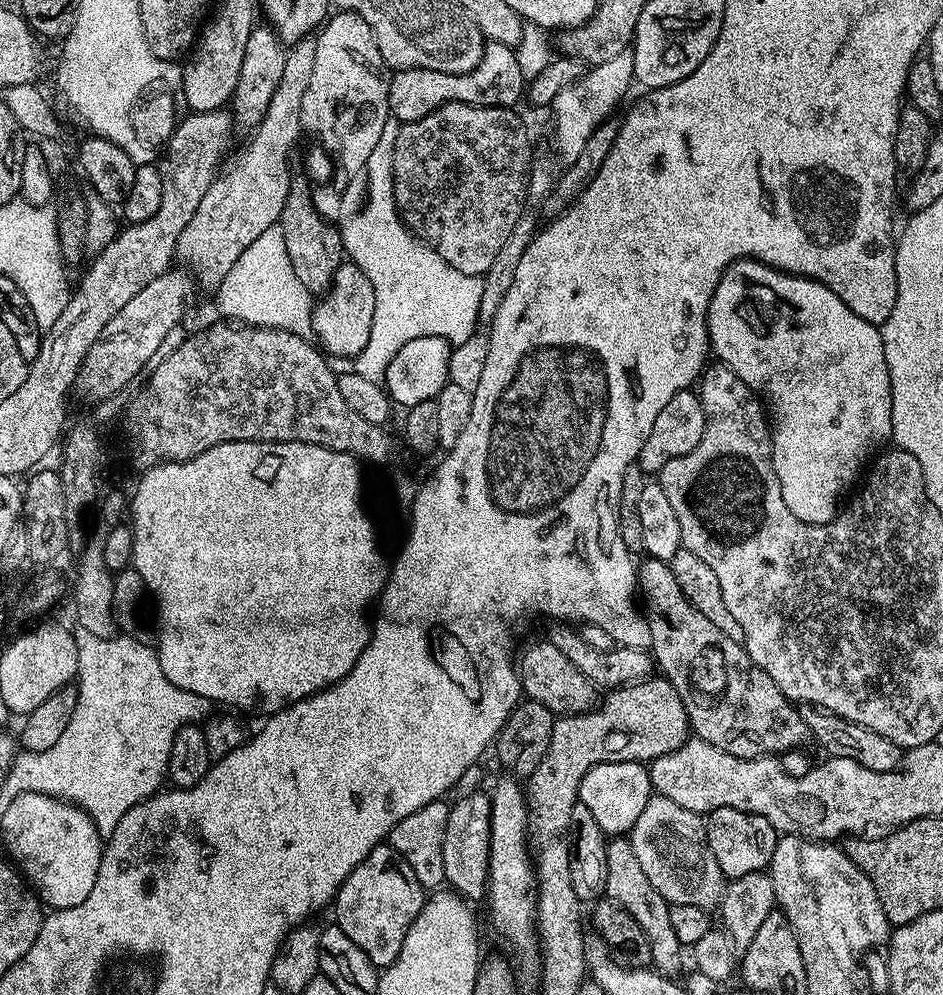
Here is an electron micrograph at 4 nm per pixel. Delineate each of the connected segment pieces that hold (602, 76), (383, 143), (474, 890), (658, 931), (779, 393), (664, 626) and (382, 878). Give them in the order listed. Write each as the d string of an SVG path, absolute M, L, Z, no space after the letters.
M631 51L618 54L618 58L610 58L610 62L593 64L585 71L578 82L566 86L551 102L550 113L556 123L556 164L548 156L537 155L532 161L532 175L528 177L528 200L542 202L556 185L561 171L568 168L578 158L583 150L586 138L602 126L602 122L613 119L616 107L624 100L624 95L631 90L636 80L634 74L634 58Z
M389 115L381 137L364 167L366 202L357 216L342 224L347 259L358 265L374 286L374 322L365 348L354 357L354 371L380 384L391 359L406 342L437 335L455 346L469 339L480 320L484 281L481 277L454 270L432 247L409 232L393 198L394 143L400 120Z
M477 790L471 792L468 796L460 796L457 801L456 805L453 803L448 809L448 817L446 818L446 838L442 838L442 863L444 863L446 869L444 879L447 887L458 895L463 896L465 900L469 902L477 902L476 900L483 901L488 887L488 855L490 854L490 838L492 837L492 798L487 791Z
M612 838L608 841L608 849L606 850L606 896L607 899L618 902L618 906L622 906L622 910L626 910L626 914L630 914L634 918L634 922L638 922L638 926L642 926L642 934L646 934L646 942L650 942L651 967L669 978L675 977L677 975L675 972L679 970L680 963L686 960L686 948L685 945L678 942L678 934L674 934L674 925L670 922L668 900L662 898L662 894L658 894L658 890L654 890L650 878L646 878L646 873L642 871L642 866L634 855L631 839Z
M745 258L735 260L727 268L710 298L708 342L711 355L719 363L727 364L730 370L734 370L734 374L738 374L738 378L742 378L742 382L746 382L746 386L751 388L766 405L772 433L774 474L778 474L778 486L782 486L782 502L786 502L790 514L794 514L794 518L807 524L830 522L836 517L838 505L841 503L840 495L852 483L855 485L861 479L870 458L875 457L878 450L887 445L884 443L889 443L892 434L892 387L890 386L890 374L886 366L886 354L880 328L858 318L858 314L854 314L854 310L850 310L850 306L846 306L846 302L842 302L842 298L838 298L838 294L834 294L834 290L822 286L817 280L808 280L804 276L791 276L788 272L779 272L778 269L763 264L761 260Z
M651 558L639 561L636 587L639 599L644 599L644 612L648 615L646 636L650 641L655 667L664 679L671 682L674 690L678 690L678 698L682 698L682 706L686 706L688 725L695 739L718 746L718 750L726 750L726 754L734 754L738 758L783 754L799 749L803 745L800 743L809 739L810 733L806 722L802 722L799 707L788 700L782 690L778 690L774 678L770 678L766 670L750 659L741 641L722 634L722 630L718 630L706 614L699 612L688 601L686 594L682 594L682 586L678 586L678 578L674 578L669 561Z
M385 842L374 846L368 857L348 875L346 882L342 882L334 901L334 924L342 930L342 934L346 934L346 938L350 938L350 942L354 942L354 946L358 946L358 950L362 950L362 954L366 954L366 958L370 958L376 969L383 970L390 966L390 962L394 962L394 958L398 958L398 950L402 950L402 938L406 938L406 930L410 930L414 918L418 918L425 899L426 889L420 885L418 878L414 878L410 866L406 866L391 844Z

